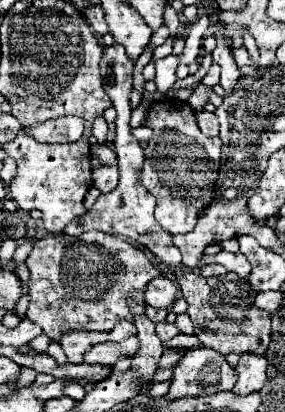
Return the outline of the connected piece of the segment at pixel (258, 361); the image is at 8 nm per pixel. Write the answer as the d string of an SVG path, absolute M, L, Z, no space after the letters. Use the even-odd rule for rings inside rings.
M240 356L236 366L238 380L232 388L234 394L246 396L252 392L260 392L266 382L266 356Z

